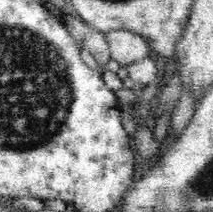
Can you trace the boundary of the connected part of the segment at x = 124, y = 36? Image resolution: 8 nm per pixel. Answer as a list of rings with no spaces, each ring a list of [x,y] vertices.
[[[118,30],[105,34],[105,38],[109,45],[111,59],[117,61],[120,67],[128,67],[149,57],[149,45],[141,35]]]

